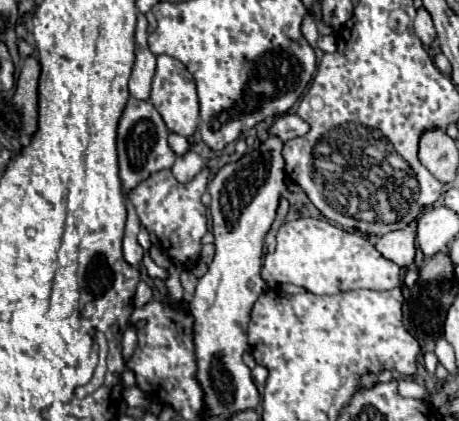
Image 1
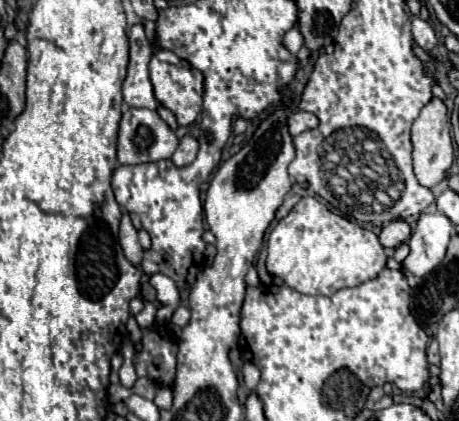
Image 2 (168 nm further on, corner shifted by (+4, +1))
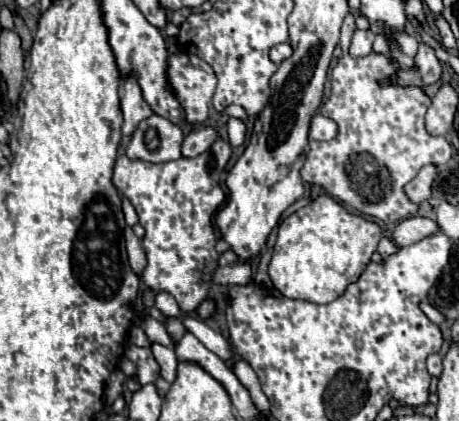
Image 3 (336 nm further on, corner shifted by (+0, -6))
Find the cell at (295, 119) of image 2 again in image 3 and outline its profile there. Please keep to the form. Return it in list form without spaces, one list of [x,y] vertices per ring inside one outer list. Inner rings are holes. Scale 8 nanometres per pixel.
[[[317,113],[311,121],[309,137],[317,139],[317,141],[331,141],[335,135],[337,135],[337,123],[333,119]]]

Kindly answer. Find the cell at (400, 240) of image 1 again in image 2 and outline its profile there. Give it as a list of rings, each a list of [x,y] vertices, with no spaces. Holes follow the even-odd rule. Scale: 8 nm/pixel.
[[[393,220],[391,224],[387,224],[381,234],[379,234],[379,242],[383,248],[389,248],[389,250],[395,250],[399,244],[403,244],[411,234],[411,228],[407,222],[403,220]]]

